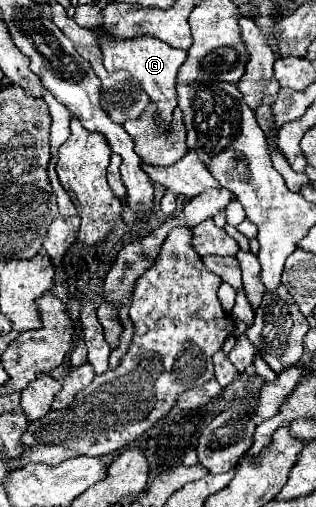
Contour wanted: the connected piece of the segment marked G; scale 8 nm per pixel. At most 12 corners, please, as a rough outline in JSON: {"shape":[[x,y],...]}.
{"shape":[[98,35],[106,71],[126,69],[170,123],[186,51],[156,37]]}

